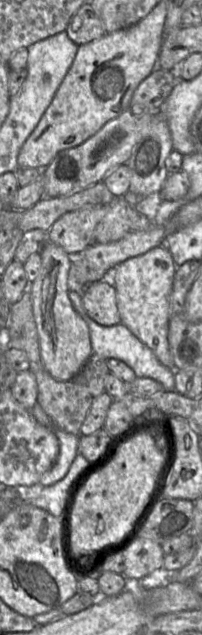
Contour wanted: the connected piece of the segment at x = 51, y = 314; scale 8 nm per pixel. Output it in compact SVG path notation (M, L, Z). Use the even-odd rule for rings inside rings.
M47 242L41 250L42 268L32 286L32 303L40 339L40 354L46 370L58 381L74 378L93 354L87 323L69 299L68 273L71 256L63 248Z

